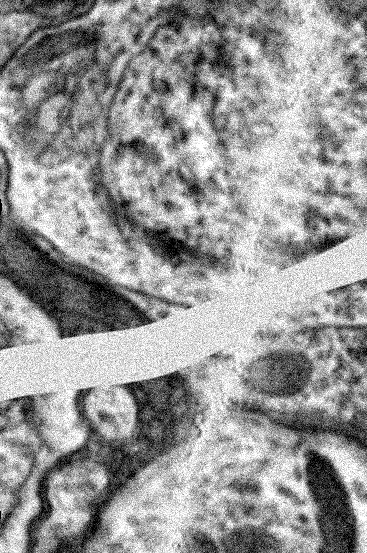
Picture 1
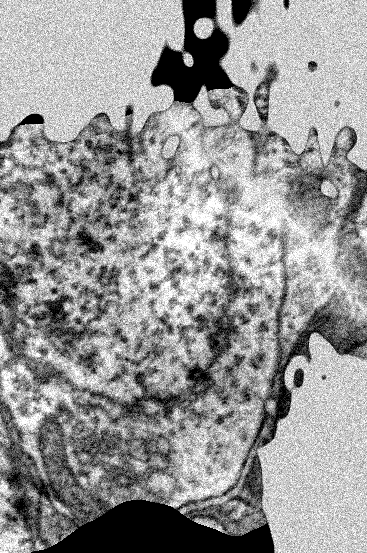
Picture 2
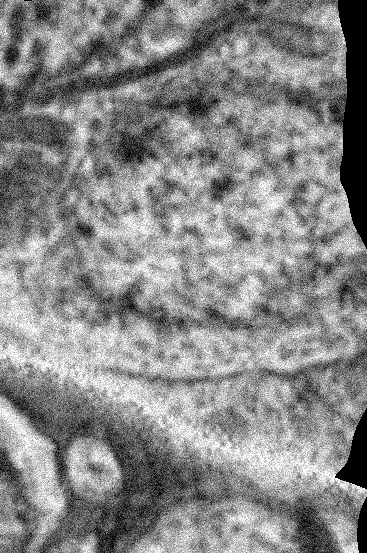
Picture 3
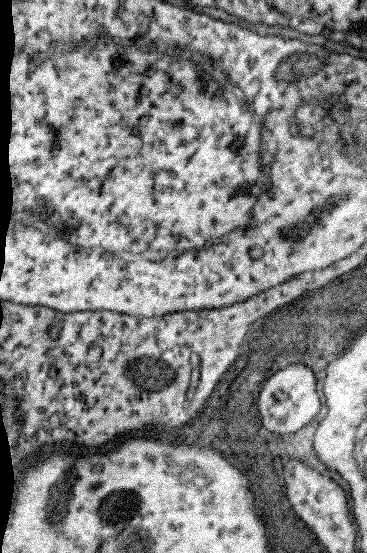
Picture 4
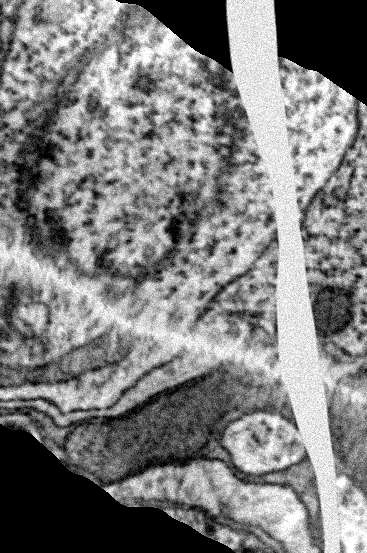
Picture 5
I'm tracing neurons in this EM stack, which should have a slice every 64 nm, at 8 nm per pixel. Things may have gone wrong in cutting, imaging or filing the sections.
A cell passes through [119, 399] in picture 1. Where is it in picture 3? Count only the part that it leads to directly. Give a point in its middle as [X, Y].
[94, 473]

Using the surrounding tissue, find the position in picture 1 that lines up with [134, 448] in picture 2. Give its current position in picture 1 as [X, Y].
[73, 123]

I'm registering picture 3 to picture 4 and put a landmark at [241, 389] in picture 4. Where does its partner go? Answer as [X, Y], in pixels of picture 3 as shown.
[142, 462]

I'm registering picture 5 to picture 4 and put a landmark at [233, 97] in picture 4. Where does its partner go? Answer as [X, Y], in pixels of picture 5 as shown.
[20, 210]

